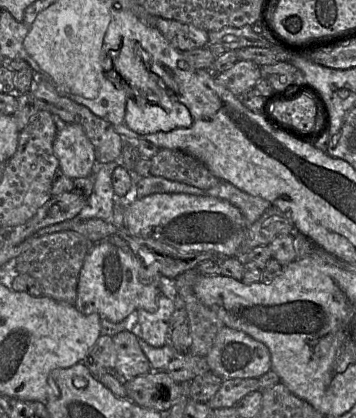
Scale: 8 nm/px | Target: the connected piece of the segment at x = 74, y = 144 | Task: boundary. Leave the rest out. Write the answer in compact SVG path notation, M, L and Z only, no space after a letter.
M61 123L53 142L60 171L71 179L94 173L97 166L95 149L82 126Z

